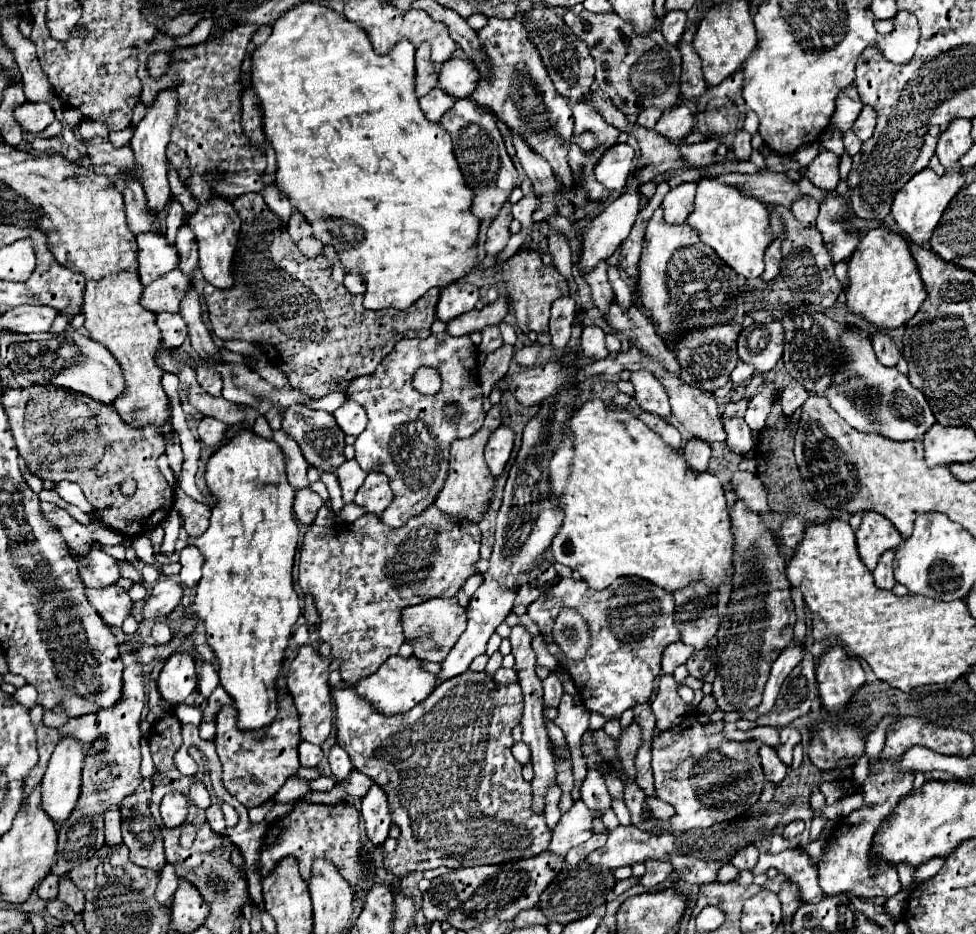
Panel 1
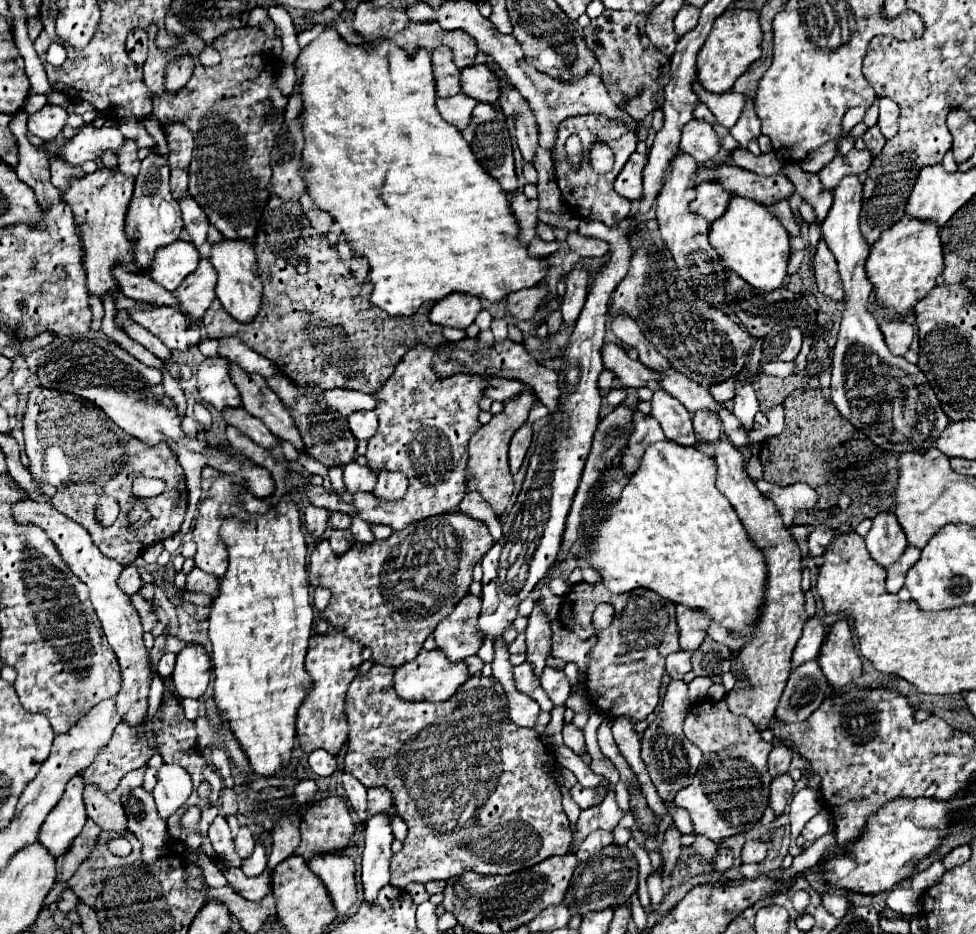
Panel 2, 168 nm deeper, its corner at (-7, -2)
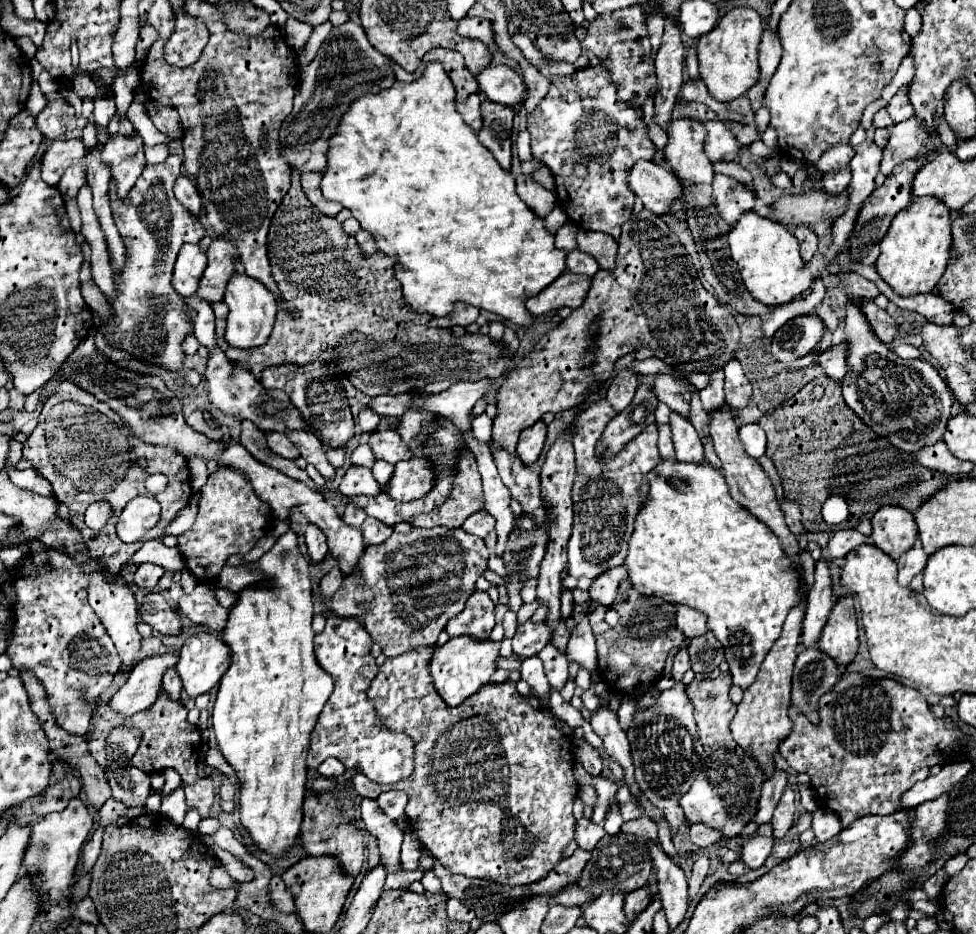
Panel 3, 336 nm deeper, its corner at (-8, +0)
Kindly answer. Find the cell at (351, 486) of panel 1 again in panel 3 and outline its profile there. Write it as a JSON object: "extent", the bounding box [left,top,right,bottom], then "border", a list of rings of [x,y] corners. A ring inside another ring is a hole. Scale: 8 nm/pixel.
{"extent":[339,465,381,497],"border":[[[351,465],[347,469],[347,473],[343,475],[343,481],[339,485],[339,491],[347,497],[355,497],[355,495],[379,495],[381,493],[381,487],[379,483],[375,481],[371,469],[367,467],[357,467],[357,465]]]}

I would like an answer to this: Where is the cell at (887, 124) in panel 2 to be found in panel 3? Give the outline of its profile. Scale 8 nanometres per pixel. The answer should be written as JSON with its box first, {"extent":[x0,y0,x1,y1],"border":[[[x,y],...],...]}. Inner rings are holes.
{"extent":[887,87,913,123],"border":[[[901,87],[893,99],[889,101],[889,107],[887,107],[889,115],[893,117],[895,123],[903,121],[903,119],[909,119],[913,115],[913,105],[909,101],[909,93],[907,93],[907,87]]]}

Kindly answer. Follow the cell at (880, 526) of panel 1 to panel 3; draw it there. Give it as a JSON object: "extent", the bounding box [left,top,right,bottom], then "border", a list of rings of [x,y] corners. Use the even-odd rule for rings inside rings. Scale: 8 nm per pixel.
{"extent":[871,507,917,559],"border":[[[881,507],[871,519],[873,523],[873,545],[899,559],[917,539],[917,525],[913,513],[903,507]]]}

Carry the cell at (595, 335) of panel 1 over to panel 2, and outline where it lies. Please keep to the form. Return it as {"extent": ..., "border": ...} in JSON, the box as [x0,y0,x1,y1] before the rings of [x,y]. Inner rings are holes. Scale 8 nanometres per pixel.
{"extent":[602,343,660,389],"border":[[[606,343],[602,347],[604,367],[610,369],[622,387],[650,387],[660,389],[658,381],[654,381],[654,371],[644,367],[640,361],[634,361],[626,355],[626,351],[616,343]]]}

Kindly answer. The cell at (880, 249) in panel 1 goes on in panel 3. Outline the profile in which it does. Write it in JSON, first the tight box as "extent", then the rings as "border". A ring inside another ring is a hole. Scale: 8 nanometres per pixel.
{"extent":[875,197,951,297],"border":[[[921,197],[899,211],[893,219],[887,235],[879,243],[881,255],[875,267],[897,295],[907,297],[931,293],[947,269],[951,243],[951,211],[947,211],[947,207],[943,207],[943,203],[935,197]]]}

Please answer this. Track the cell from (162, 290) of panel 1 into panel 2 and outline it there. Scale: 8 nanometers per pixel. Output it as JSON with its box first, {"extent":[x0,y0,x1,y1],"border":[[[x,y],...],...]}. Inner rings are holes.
{"extent":[172,259,216,319],"border":[[[200,259],[196,271],[192,271],[172,295],[178,299],[178,309],[194,319],[202,319],[204,311],[210,307],[216,287],[216,273],[208,259]]]}

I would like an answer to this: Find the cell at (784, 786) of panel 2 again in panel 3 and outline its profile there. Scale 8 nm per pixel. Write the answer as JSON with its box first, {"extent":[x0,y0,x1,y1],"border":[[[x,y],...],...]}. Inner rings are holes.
{"extent":[771,787,795,839],"border":[[[787,787],[787,791],[783,793],[783,799],[779,801],[779,807],[775,809],[773,821],[771,821],[775,839],[783,839],[787,835],[787,831],[793,825],[793,815],[795,815],[795,795],[793,795],[793,789]]]}

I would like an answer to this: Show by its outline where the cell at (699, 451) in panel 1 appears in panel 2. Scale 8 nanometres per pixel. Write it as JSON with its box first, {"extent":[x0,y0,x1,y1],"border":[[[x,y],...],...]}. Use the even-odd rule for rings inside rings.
{"extent":[694,413,722,445],"border":[[[694,413],[694,431],[700,441],[710,445],[720,441],[720,429],[722,425],[714,413]]]}

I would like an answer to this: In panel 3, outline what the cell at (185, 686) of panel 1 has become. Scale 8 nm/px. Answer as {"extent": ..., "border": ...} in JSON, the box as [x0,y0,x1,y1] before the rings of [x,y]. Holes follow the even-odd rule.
{"extent":[177,633,231,697],"border":[[[211,633],[191,635],[179,653],[177,673],[189,697],[209,693],[231,665],[231,649]]]}

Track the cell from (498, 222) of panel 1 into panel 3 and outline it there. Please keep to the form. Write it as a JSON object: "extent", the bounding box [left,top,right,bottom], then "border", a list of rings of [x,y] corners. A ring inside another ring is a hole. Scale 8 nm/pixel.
{"extent":[517,175,555,217],"border":[[[517,175],[517,193],[541,217],[547,217],[555,207],[555,195],[531,175]]]}

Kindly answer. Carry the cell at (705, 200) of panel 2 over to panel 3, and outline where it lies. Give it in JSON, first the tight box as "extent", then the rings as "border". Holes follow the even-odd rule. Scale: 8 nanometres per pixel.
{"extent":[713,173,757,225],"border":[[[719,173],[715,175],[713,201],[729,225],[735,225],[735,221],[739,221],[745,211],[751,211],[755,199],[757,199],[755,191],[749,189],[747,185]]]}

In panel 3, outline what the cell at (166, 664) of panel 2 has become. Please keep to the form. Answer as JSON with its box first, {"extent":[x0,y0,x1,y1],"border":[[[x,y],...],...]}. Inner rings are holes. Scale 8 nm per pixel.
{"extent":[163,669,183,701],"border":[[[167,669],[165,677],[163,677],[163,689],[167,691],[167,695],[173,699],[173,701],[179,701],[181,699],[181,689],[183,689],[183,683],[177,675],[175,669]]]}

